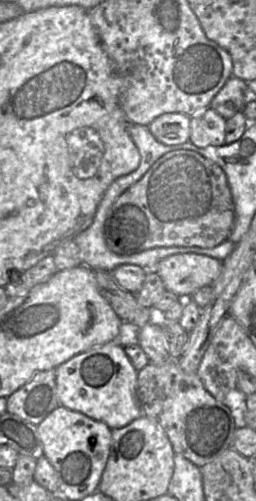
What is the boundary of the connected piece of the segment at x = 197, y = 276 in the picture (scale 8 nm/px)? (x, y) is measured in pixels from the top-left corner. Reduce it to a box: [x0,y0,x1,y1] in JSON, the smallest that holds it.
[156,253,223,301]

